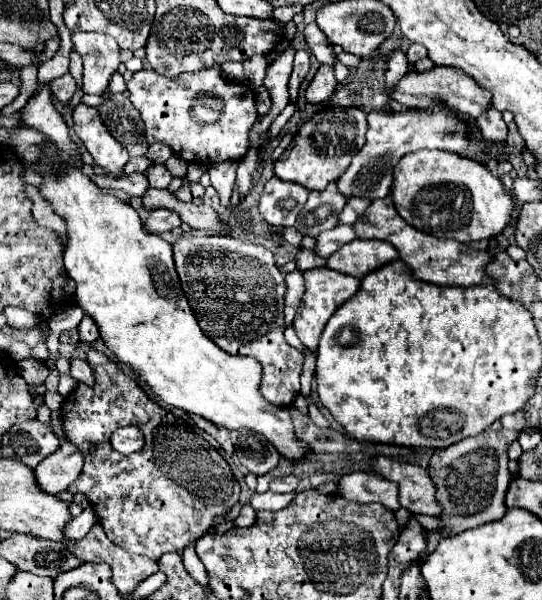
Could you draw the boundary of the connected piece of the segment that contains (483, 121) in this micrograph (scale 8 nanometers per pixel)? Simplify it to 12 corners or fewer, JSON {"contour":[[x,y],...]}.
{"contour":[[489,108],[477,118],[485,140],[505,142],[507,124],[501,112]]}

